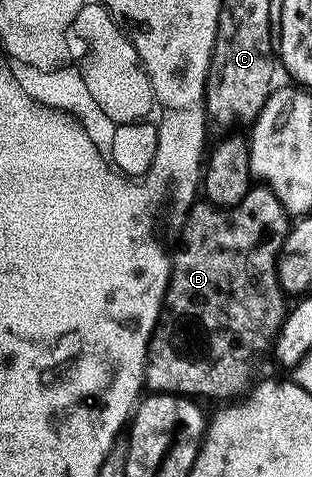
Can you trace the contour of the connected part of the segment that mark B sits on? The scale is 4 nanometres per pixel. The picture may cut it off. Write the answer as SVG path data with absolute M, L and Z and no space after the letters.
M260 184L255 188L249 189L248 194L233 206L221 208L212 205L207 200L200 200L187 211L184 216L180 230L180 243L176 250L171 251L170 261L172 271L168 277L168 290L164 293L164 309L160 311L160 318L156 321L156 331L153 332L151 340L148 341L148 359L144 365L144 384L149 391L157 394L182 394L185 396L197 396L201 394L204 398L224 398L220 400L232 400L237 396L243 395L249 389L248 382L248 361L255 354L260 353L268 346L273 345L274 339L280 332L280 326L286 317L285 293L280 289L277 279L276 262L281 254L284 237L287 236L290 227L290 218L284 206L272 194L267 186Z

